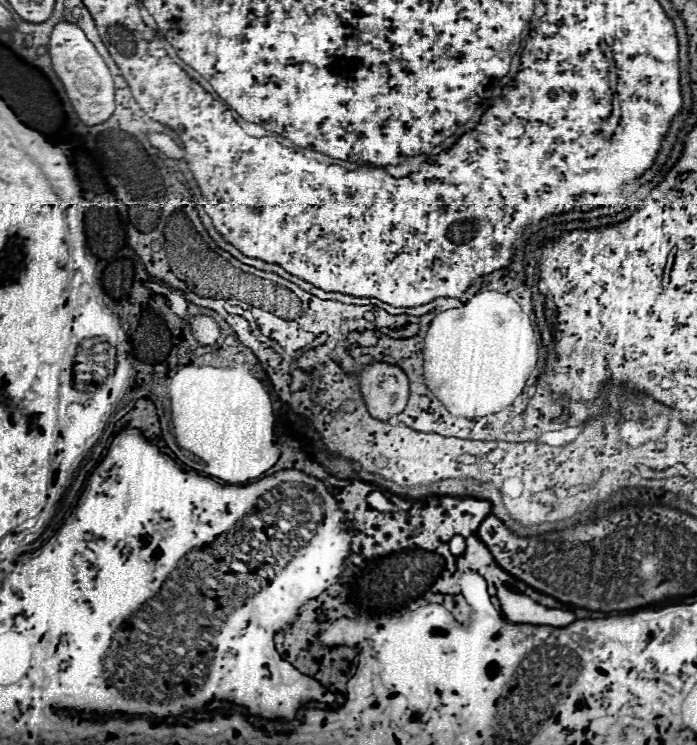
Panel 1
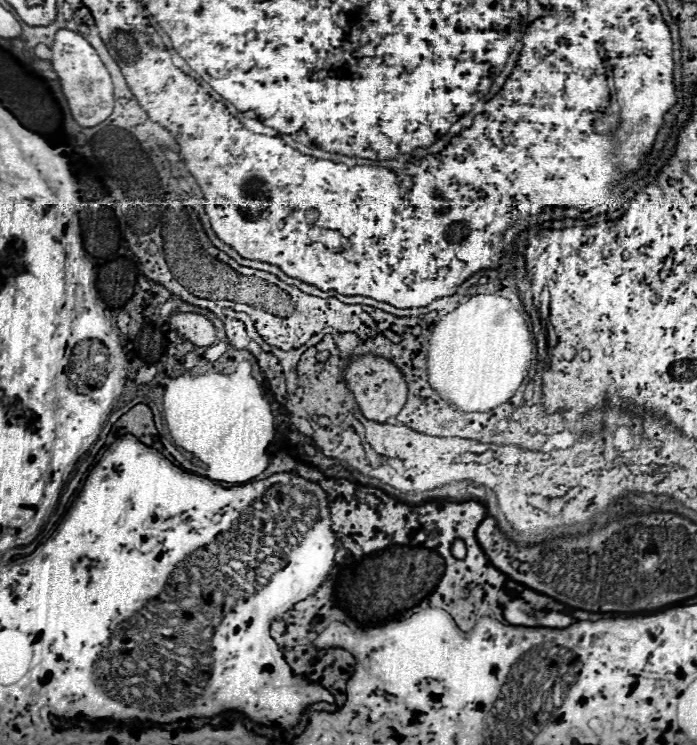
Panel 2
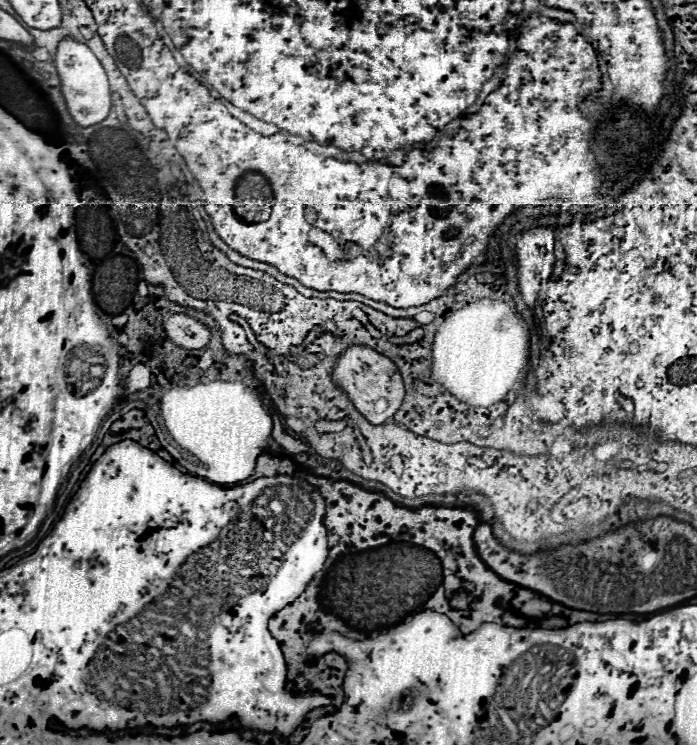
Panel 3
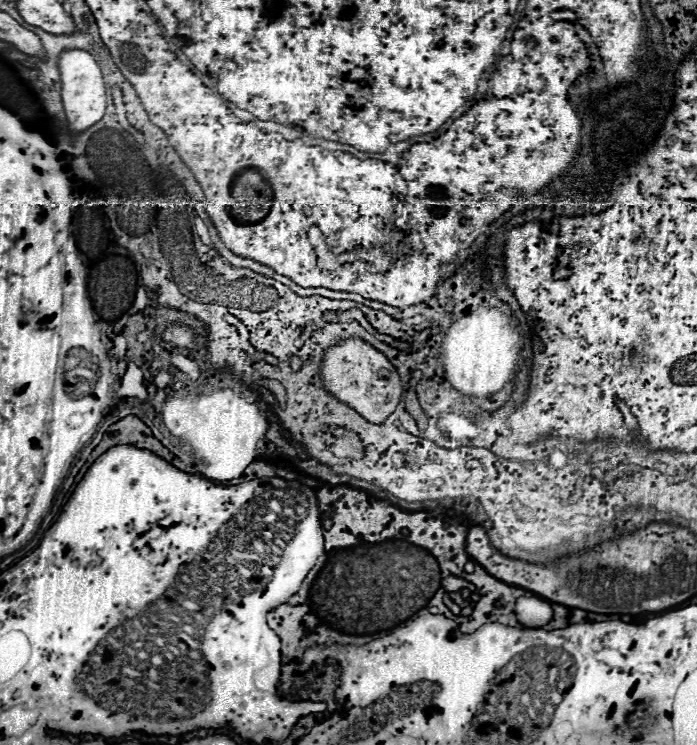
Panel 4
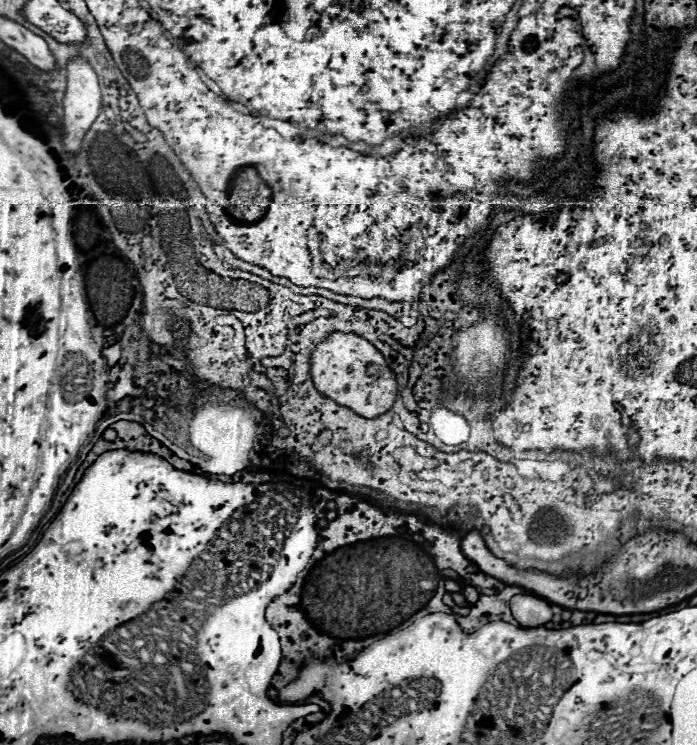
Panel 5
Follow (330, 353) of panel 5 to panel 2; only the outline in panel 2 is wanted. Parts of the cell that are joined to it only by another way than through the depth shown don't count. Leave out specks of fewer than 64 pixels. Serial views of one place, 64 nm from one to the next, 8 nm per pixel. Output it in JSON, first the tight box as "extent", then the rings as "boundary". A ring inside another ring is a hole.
{"extent":[346,356,408,422],"boundary":[[[376,356],[352,358],[346,366],[346,382],[348,382],[348,388],[354,392],[354,398],[360,406],[362,414],[368,420],[384,422],[390,416],[396,416],[406,404],[408,386],[406,386],[404,374],[386,358],[376,358]]]}

